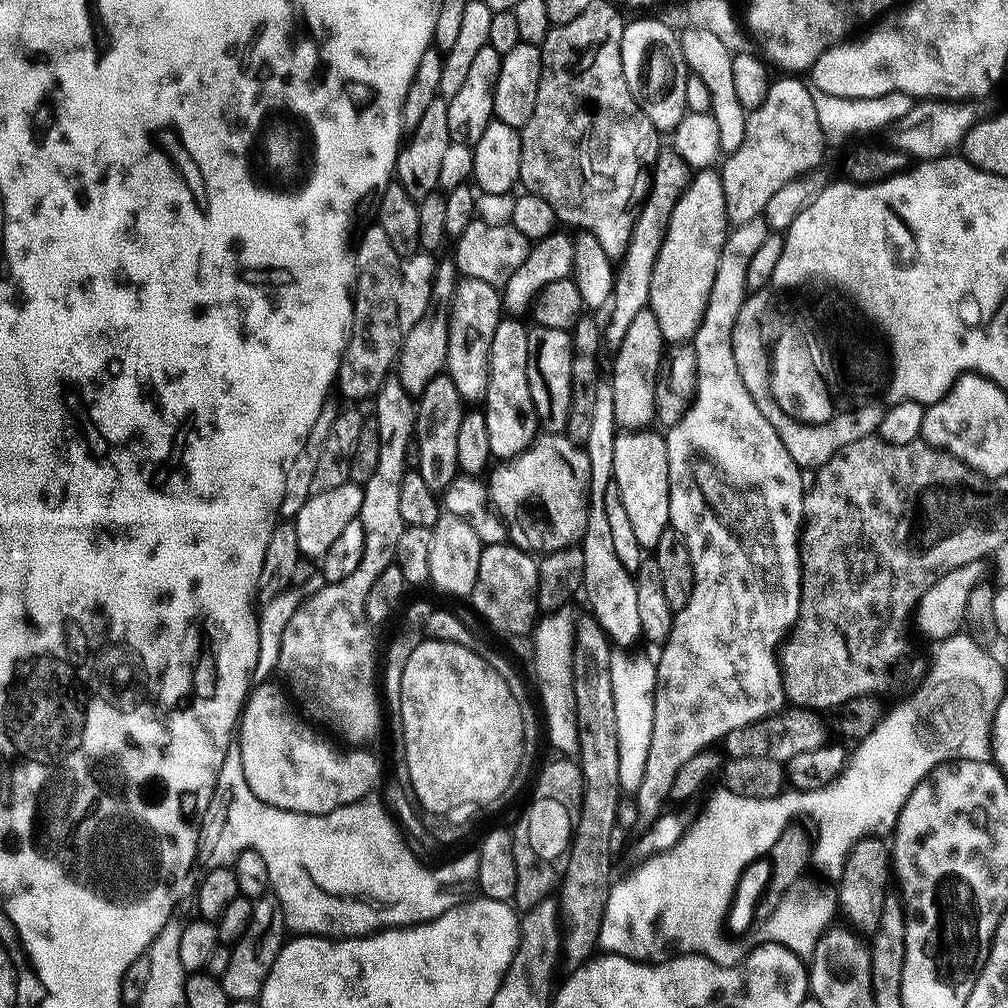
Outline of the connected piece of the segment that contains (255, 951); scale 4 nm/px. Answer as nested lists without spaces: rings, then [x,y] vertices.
[[[265,894],[253,903],[253,913],[249,925],[239,941],[231,945],[230,966],[226,966],[226,974],[220,977],[229,1001],[255,1000],[259,1001],[260,992],[264,988],[266,978],[278,958],[280,949],[286,943],[286,925],[284,911],[279,898],[275,894]]]

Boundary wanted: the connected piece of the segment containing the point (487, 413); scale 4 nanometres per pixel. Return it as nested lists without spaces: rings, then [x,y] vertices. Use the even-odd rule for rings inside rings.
[[[502,318],[494,330],[488,359],[488,389],[482,401],[486,430],[490,430],[490,450],[500,462],[523,455],[538,435],[538,421],[528,381],[528,328],[520,318]]]

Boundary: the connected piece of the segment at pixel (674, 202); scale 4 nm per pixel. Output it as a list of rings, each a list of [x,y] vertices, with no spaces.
[[[661,147],[656,161],[652,164],[652,182],[648,186],[648,196],[644,200],[644,205],[640,207],[640,214],[634,224],[630,246],[615,271],[616,285],[612,287],[610,301],[612,317],[608,320],[608,328],[606,324],[602,332],[607,347],[608,344],[610,346],[609,349],[615,350],[620,347],[622,338],[626,338],[630,322],[638,311],[648,307],[654,262],[660,253],[666,230],[670,226],[670,214],[674,214],[674,206],[678,206],[678,198],[682,198],[682,194],[688,189],[688,183],[692,181],[693,175],[694,170],[677,154],[675,148]]]

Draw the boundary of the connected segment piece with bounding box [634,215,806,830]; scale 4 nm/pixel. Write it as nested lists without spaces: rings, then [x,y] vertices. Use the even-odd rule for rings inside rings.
[[[763,215],[750,218],[750,222],[735,225],[729,231],[726,242],[722,246],[722,254],[718,258],[718,274],[714,274],[714,286],[710,286],[710,298],[706,302],[706,310],[702,322],[690,343],[698,358],[698,378],[696,379],[696,397],[684,417],[672,428],[667,429],[668,441],[668,485],[670,486],[670,527],[678,530],[682,538],[686,538],[686,546],[690,546],[690,562],[694,562],[694,594],[690,594],[690,602],[682,611],[675,613],[672,629],[668,640],[659,649],[660,656],[656,660],[656,697],[654,697],[654,730],[650,734],[650,754],[646,754],[646,770],[642,770],[642,782],[635,785],[634,799],[636,802],[636,822],[641,829],[650,825],[665,811],[664,803],[669,803],[671,787],[678,775],[678,770],[685,766],[694,754],[709,749],[717,742],[723,741],[730,730],[745,728],[767,716],[773,715],[785,707],[784,679],[780,676],[778,645],[785,639],[792,623],[796,621],[800,605],[800,534],[804,523],[804,493],[806,480],[803,480],[802,469],[796,465],[794,458],[782,446],[782,438],[774,430],[754,402],[750,398],[750,390],[746,390],[746,382],[742,382],[742,374],[738,372],[738,362],[734,360],[734,322],[738,322],[738,310],[742,310],[742,302],[750,291],[746,282],[746,269],[750,266],[750,258],[766,242],[769,234],[768,221]]]

